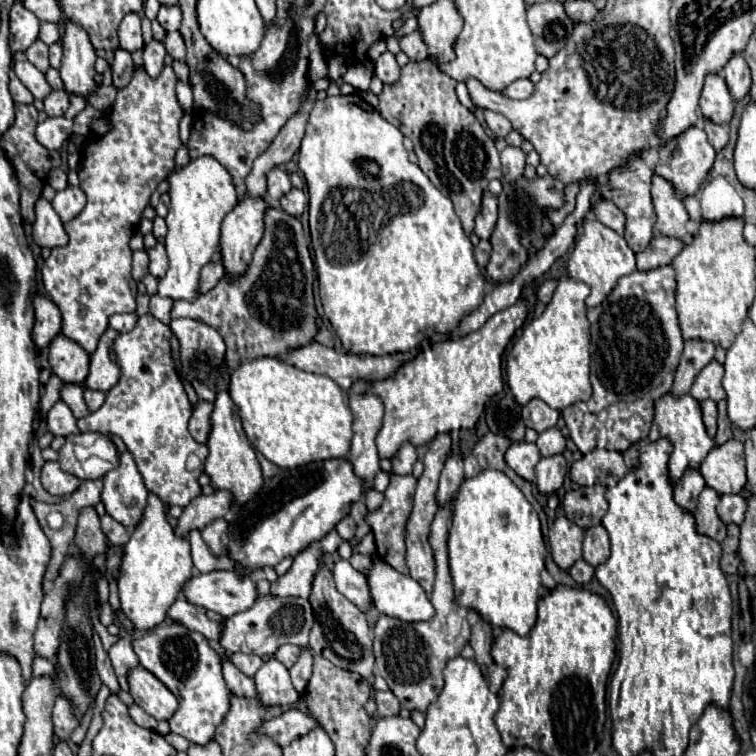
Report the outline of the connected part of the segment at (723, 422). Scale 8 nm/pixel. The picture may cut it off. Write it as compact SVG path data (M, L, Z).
M721 400L717 406L719 406L719 430L715 436L715 444L719 446L733 438L733 424L727 418L727 400Z

